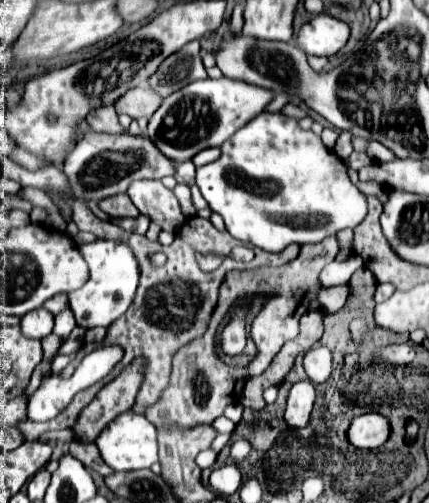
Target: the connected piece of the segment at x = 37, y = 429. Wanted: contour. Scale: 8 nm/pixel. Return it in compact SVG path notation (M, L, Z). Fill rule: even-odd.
M75 203L73 205L73 221L77 223L79 231L89 231L93 235L97 235L97 239L113 239L113 241L121 241L127 243L133 249L135 259L139 261L139 287L133 299L133 305L127 309L125 315L121 315L121 319L117 319L109 331L107 337L101 345L119 345L123 347L123 359L121 363L117 363L113 367L113 371L101 379L99 383L87 387L85 391L79 391L73 401L69 403L69 407L65 407L55 419L45 421L45 423L33 423L33 421L23 421L17 425L17 429L21 431L21 435L25 437L25 441L39 441L43 433L49 431L61 431L61 429L71 429L77 415L81 413L81 409L95 397L95 393L109 383L111 379L115 379L135 357L145 357L149 361L147 369L145 369L145 381L143 387L140 387L139 393L135 399L133 409L135 411L145 411L145 407L149 407L153 401L159 399L161 391L165 389L165 383L169 383L169 371L171 371L171 357L173 351L177 351L183 343L193 341L195 337L201 337L205 333L205 327L209 323L209 317L213 313L213 307L217 303L217 295L219 295L219 285L225 277L227 271L231 269L239 269L239 263L235 263L233 259L225 259L223 265L213 271L213 273L203 273L197 267L195 261L195 253L221 253L221 255L229 255L229 251L239 245L237 239L233 239L229 233L221 233L217 231L209 219L203 217L189 217L181 229L175 235L175 241L169 247L161 247L157 241L149 241L145 235L137 235L137 233L129 233L123 231L107 221L101 221L99 217L95 217L87 205L83 203ZM151 251L163 251L167 253L167 265L153 269L149 265L147 255Z

